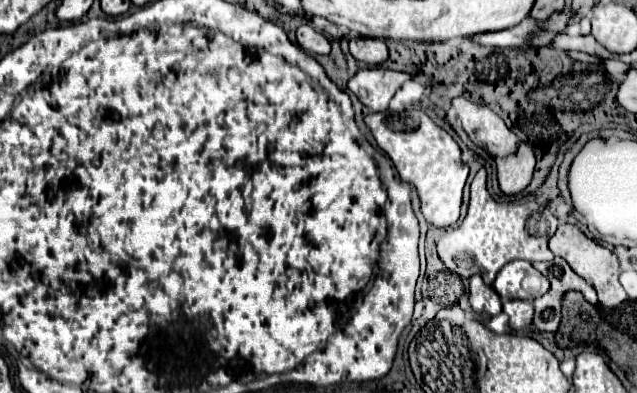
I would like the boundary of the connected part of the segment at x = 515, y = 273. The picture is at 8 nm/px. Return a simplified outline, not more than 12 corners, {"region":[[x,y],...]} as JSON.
{"region":[[511,261],[493,289],[503,299],[533,301],[549,281],[529,261]]}

